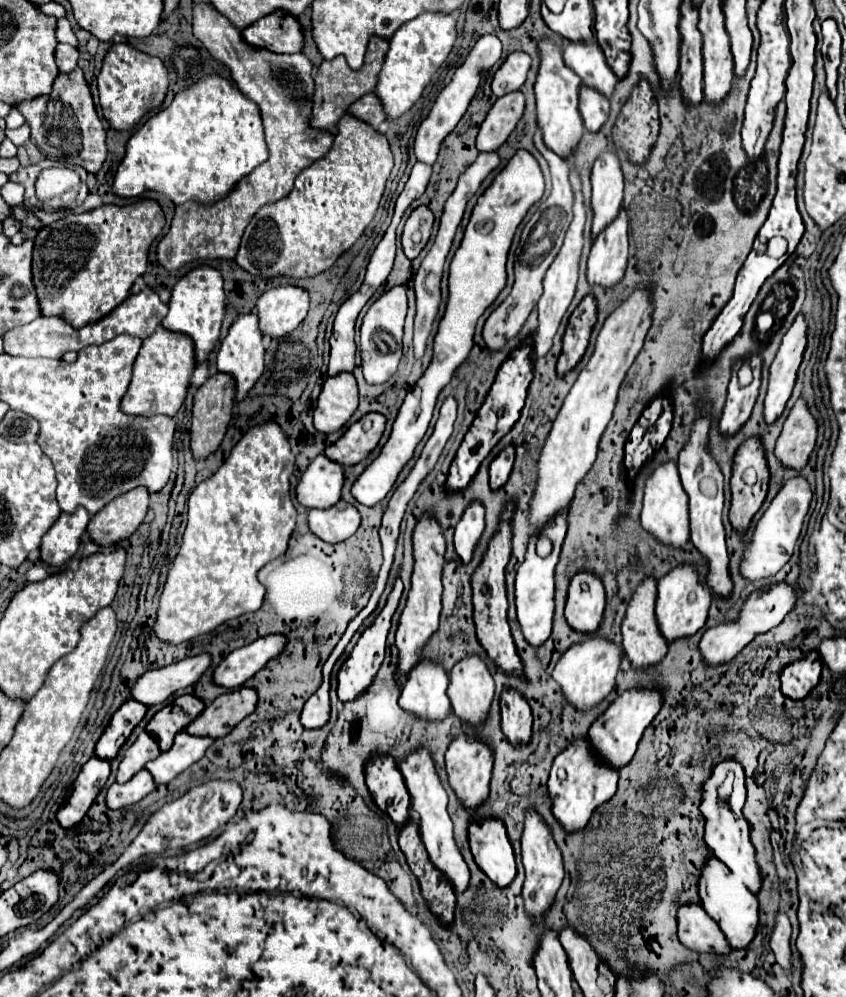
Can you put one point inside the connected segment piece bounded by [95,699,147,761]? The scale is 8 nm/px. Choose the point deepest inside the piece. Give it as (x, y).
(129, 714)

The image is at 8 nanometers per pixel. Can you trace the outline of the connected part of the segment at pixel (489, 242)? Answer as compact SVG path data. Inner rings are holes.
M517 151L513 159L507 163L507 167L493 179L493 183L477 199L477 205L465 229L465 237L449 265L449 299L445 305L445 313L439 321L437 335L433 339L433 359L425 369L425 373L421 375L421 379L405 395L405 401L393 423L393 431L387 443L383 445L379 457L373 459L373 463L357 477L357 481L351 487L351 495L361 505L367 507L377 505L391 491L403 465L413 457L413 451L421 441L421 437L425 435L429 421L433 417L439 391L451 381L455 369L467 359L473 347L473 333L477 319L505 287L507 281L505 263L513 235L523 217L527 215L529 207L543 197L543 189L545 189L543 173L535 157L527 151Z

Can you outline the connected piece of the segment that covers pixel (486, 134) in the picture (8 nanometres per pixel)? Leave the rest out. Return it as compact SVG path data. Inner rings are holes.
M513 91L509 95L499 97L479 129L477 149L483 153L497 151L519 123L523 109L525 109L525 95L521 91Z

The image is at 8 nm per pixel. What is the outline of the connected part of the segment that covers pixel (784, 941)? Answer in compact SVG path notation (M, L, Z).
M779 909L777 917L775 917L775 927L771 933L771 949L775 953L777 963L789 973L791 971L791 947L789 947L789 939L791 939L791 923L785 915L785 911Z

